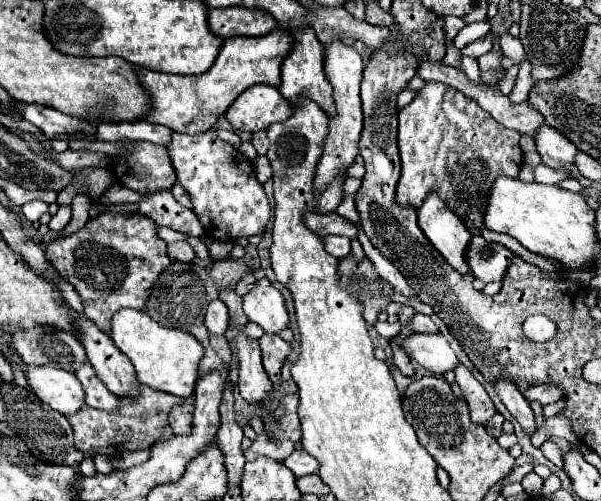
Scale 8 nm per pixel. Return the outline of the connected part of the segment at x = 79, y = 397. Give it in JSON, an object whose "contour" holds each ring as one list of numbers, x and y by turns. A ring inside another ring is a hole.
{"contour":[[29,366,29,386,41,402,49,404,59,414,75,414,85,406,85,394,75,374,51,366]]}

